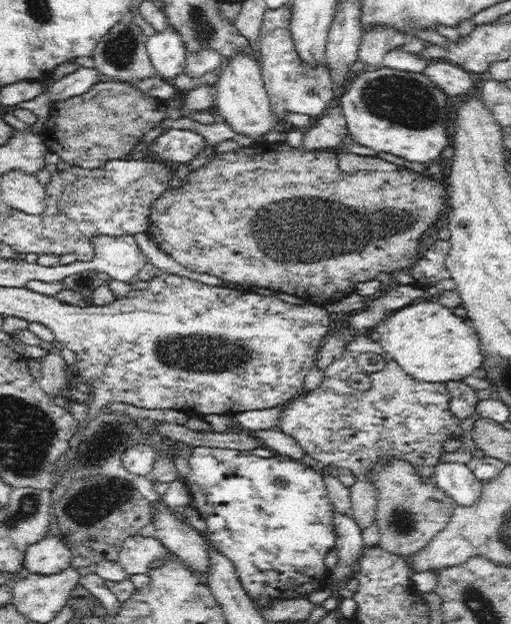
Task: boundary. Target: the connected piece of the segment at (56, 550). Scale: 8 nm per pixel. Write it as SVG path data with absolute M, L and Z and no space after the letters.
M46 535L34 543L24 553L23 567L29 573L52 575L71 567L71 551L64 545L63 539Z

